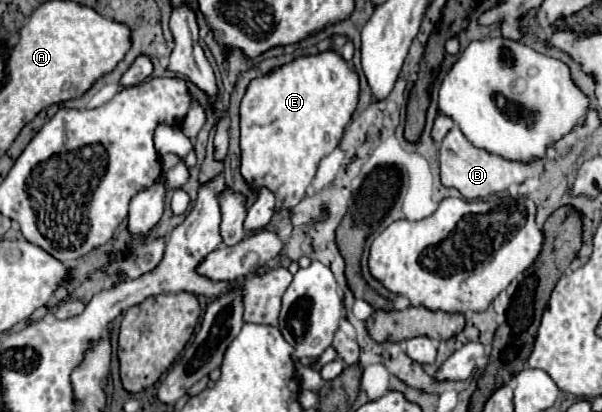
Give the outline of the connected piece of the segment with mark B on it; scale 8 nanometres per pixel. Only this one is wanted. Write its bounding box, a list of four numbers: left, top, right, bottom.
[440,127,556,199]

